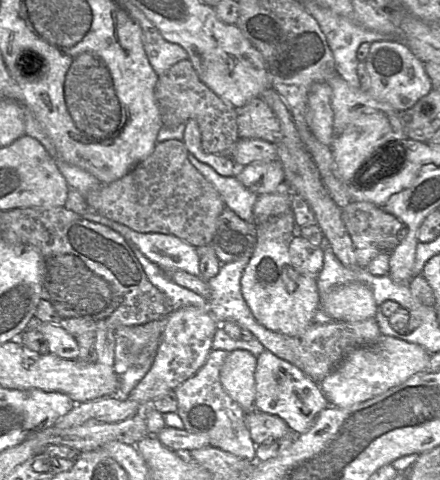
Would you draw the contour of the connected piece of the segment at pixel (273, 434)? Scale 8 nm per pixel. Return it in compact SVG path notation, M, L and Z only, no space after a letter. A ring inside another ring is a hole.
M258 410L245 413L245 424L256 445L280 439L291 432L288 424L279 416Z

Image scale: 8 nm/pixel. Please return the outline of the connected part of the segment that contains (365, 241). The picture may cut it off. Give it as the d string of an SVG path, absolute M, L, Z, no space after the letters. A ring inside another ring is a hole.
M351 202L342 209L342 219L360 267L367 267L380 254L391 254L399 244L397 233L404 226L370 202Z

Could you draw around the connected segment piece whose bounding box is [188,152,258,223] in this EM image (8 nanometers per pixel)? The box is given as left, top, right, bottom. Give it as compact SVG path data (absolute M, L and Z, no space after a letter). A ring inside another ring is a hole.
M190 152L188 159L196 170L216 188L227 207L246 222L254 223L253 209L258 195L247 189L234 176L218 174L211 166L200 162Z

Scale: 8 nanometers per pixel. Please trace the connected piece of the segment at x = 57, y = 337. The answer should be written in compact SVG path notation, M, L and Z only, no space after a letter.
M34 316L20 334L21 344L40 354L53 353L60 358L76 360L80 357L76 338L62 327L39 320Z

